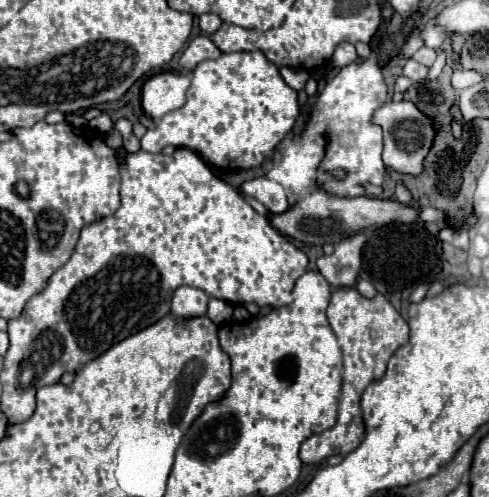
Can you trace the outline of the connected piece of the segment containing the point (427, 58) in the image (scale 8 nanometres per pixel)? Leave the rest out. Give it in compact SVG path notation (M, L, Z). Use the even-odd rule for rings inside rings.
M422 46L414 56L412 56L416 62L420 62L420 64L424 64L424 66L432 66L434 64L434 60L436 60L436 50L432 50L432 48L426 48L426 46Z

